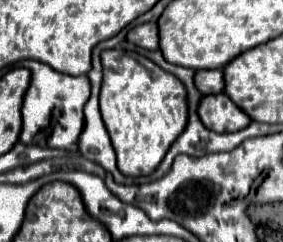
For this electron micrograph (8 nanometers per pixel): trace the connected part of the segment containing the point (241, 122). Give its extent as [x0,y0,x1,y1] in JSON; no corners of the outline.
[199,93,251,133]

